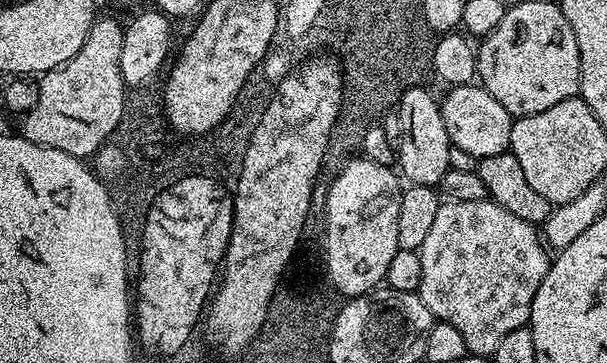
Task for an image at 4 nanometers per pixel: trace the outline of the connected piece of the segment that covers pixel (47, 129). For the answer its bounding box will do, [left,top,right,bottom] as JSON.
[22,19,126,158]

